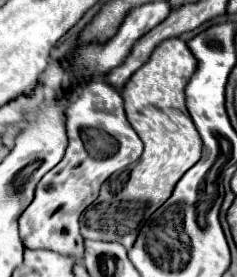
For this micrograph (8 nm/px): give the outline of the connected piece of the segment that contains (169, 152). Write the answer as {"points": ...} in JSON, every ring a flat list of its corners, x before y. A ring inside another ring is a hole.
{"points":[[168,38,156,46,148,62,124,84,124,112,140,136,144,152,136,164,112,174,102,184,96,202,80,216,80,234,84,238,120,242,128,250,136,240,142,220,166,202,172,186,200,160,200,134,196,134,196,126,192,126,188,110,184,110,184,82,188,82,192,70,196,70,196,60,192,60,186,42]]}

